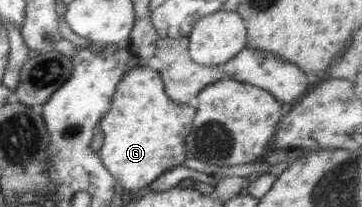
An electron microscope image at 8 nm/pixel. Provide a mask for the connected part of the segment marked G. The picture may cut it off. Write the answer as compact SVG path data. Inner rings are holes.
M156 64L132 67L124 73L111 97L111 108L102 116L104 145L98 159L118 185L130 191L146 189L170 168L184 165L186 137L193 126L197 108L170 99Z

